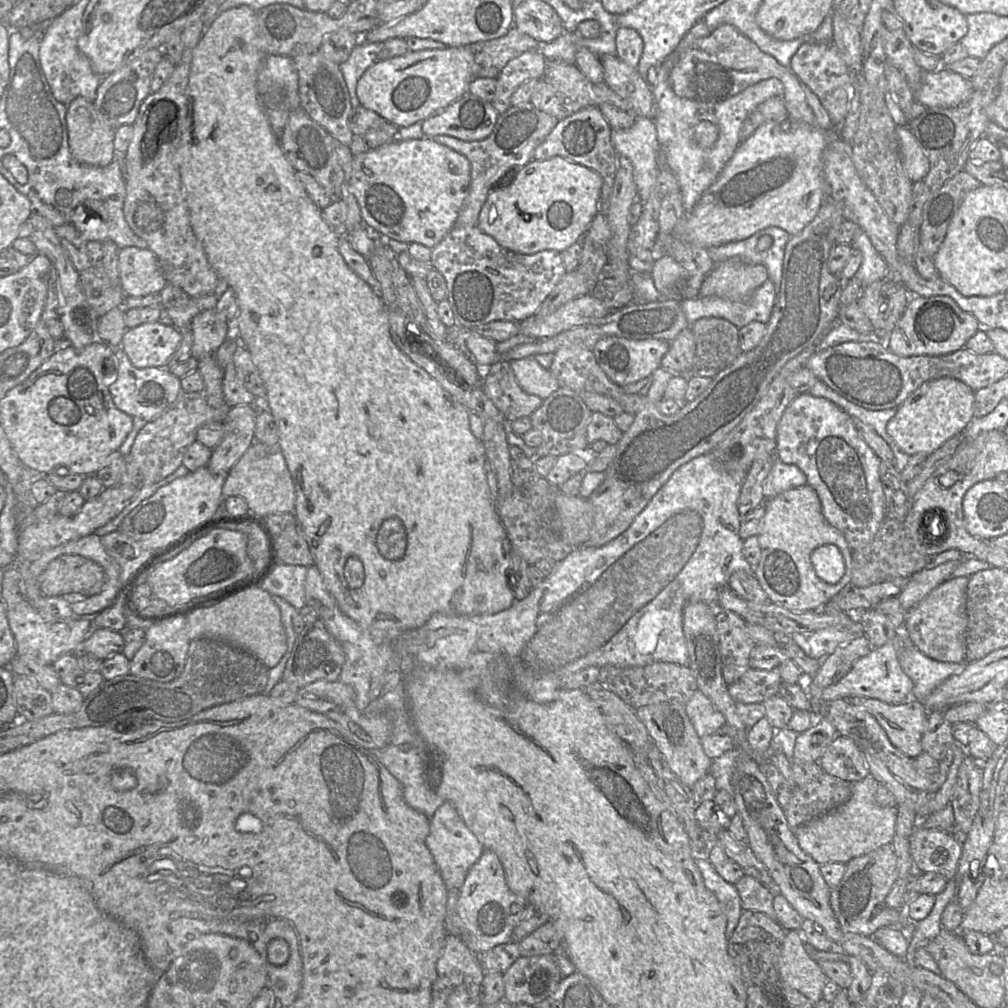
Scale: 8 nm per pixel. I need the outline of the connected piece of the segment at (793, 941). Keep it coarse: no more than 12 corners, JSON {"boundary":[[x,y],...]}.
{"boundary":[[798,930],[786,931],[778,972],[782,985],[813,1007],[829,981]]}

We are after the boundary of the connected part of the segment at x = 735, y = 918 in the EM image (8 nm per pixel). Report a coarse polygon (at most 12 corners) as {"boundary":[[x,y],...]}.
{"boundary":[[697,858],[705,886],[727,917],[729,940],[743,913],[734,884],[725,881],[710,861]]}

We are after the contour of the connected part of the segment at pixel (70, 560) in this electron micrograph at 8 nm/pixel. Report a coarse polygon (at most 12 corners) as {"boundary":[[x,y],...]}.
{"boundary":[[79,555],[52,560],[39,577],[46,597],[101,593],[106,575]]}

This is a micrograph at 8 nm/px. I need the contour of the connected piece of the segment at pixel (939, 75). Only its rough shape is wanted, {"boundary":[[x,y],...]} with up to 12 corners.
{"boundary":[[941,66],[924,71],[914,97],[927,107],[965,103],[970,79]]}

